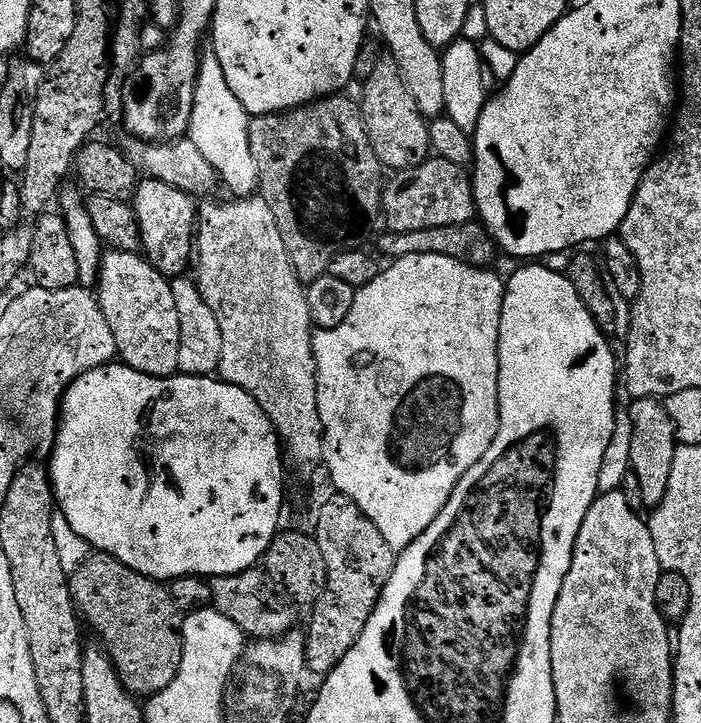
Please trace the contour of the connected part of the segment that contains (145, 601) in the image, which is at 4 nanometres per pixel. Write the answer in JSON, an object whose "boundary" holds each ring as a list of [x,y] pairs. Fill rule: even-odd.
{"boundary":[[[103,554],[89,555],[88,561],[71,573],[72,600],[76,611],[101,636],[103,647],[124,684],[124,689],[137,698],[157,696],[178,674],[182,666],[184,639],[180,633],[182,613],[174,602],[171,591],[161,581],[152,580],[138,570],[126,566],[118,558]]]}

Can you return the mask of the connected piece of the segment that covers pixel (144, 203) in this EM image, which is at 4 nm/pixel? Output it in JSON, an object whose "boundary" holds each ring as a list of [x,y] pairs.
{"boundary":[[[144,178],[136,187],[136,195],[130,203],[142,230],[142,252],[146,259],[166,277],[185,275],[189,271],[188,263],[191,260],[193,263],[194,241],[198,236],[197,197],[161,180]]]}

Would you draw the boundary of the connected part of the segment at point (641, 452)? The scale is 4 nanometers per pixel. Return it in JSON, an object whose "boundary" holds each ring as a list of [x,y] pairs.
{"boundary":[[[636,398],[631,401],[628,413],[630,422],[634,426],[634,442],[630,445],[630,458],[632,459],[631,475],[636,476],[636,488],[640,491],[640,500],[654,510],[666,498],[666,486],[670,486],[670,470],[674,470],[674,454],[678,447],[674,422],[670,422],[670,414],[665,410],[663,403],[656,398]]]}

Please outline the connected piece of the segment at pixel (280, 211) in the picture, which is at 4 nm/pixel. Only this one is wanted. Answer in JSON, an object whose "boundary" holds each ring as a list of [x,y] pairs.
{"boundary":[[[337,94],[314,100],[302,108],[293,108],[291,112],[251,117],[248,137],[250,154],[254,154],[258,166],[259,195],[270,206],[278,230],[282,230],[282,242],[286,242],[290,262],[300,283],[310,285],[328,275],[330,262],[334,262],[338,254],[360,248],[363,240],[371,234],[376,220],[378,224],[382,216],[386,172],[378,154],[374,154],[374,146],[364,125],[364,113],[357,101]]]}

